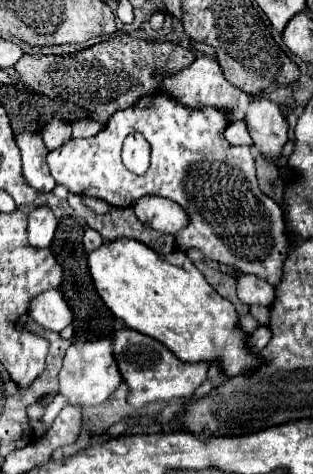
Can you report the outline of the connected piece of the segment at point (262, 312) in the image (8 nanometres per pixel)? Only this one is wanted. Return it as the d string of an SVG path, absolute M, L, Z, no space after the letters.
M254 304L254 306L250 306L250 314L252 314L254 318L258 318L258 322L264 324L264 326L270 322L270 306Z

